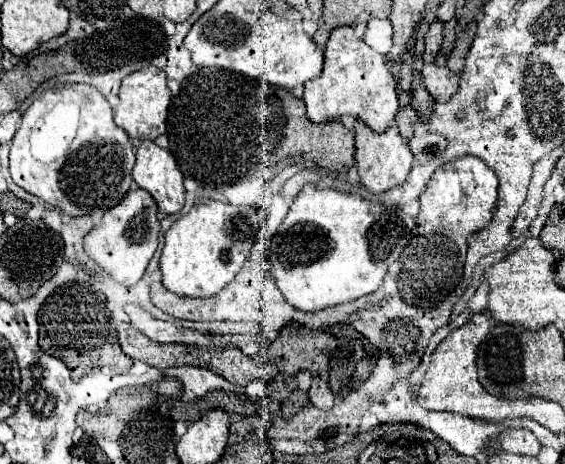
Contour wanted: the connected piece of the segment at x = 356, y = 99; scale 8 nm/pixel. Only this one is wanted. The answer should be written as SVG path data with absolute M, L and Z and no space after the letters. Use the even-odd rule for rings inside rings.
M337 27L331 31L325 47L323 73L305 83L303 101L307 105L307 117L313 123L327 123L345 115L353 115L365 121L375 133L383 133L387 127L391 127L399 111L397 83L387 67L385 55L375 53L353 33L351 27Z

